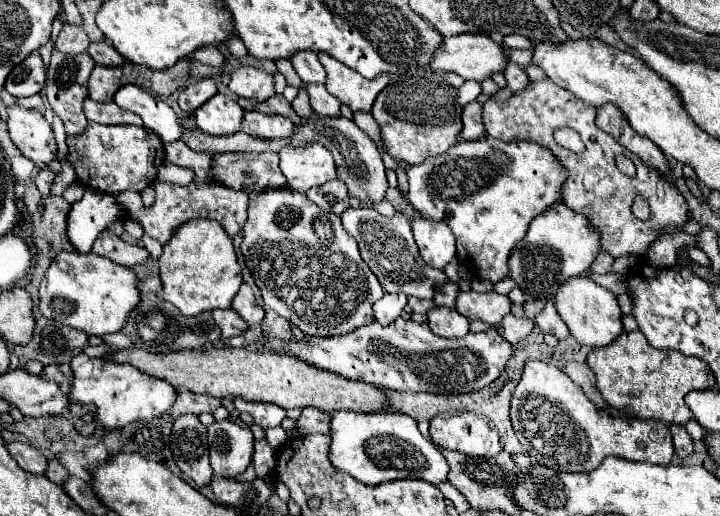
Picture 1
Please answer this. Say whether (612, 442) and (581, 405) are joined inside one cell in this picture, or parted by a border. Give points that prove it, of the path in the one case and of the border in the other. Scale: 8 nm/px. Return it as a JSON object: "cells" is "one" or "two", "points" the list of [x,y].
{"cells":"one","points":[[602,432]]}

